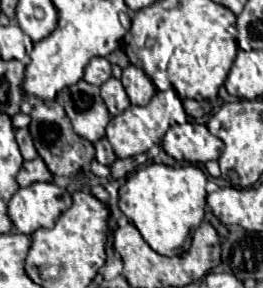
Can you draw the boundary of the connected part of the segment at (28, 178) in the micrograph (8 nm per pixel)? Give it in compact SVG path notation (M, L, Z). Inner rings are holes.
M37 157L37 159L33 159L33 161L23 161L21 171L17 173L17 183L19 183L21 187L27 187L27 185L37 183L37 181L53 183L53 175L51 175L51 171L47 169L47 165L43 163L43 159Z

